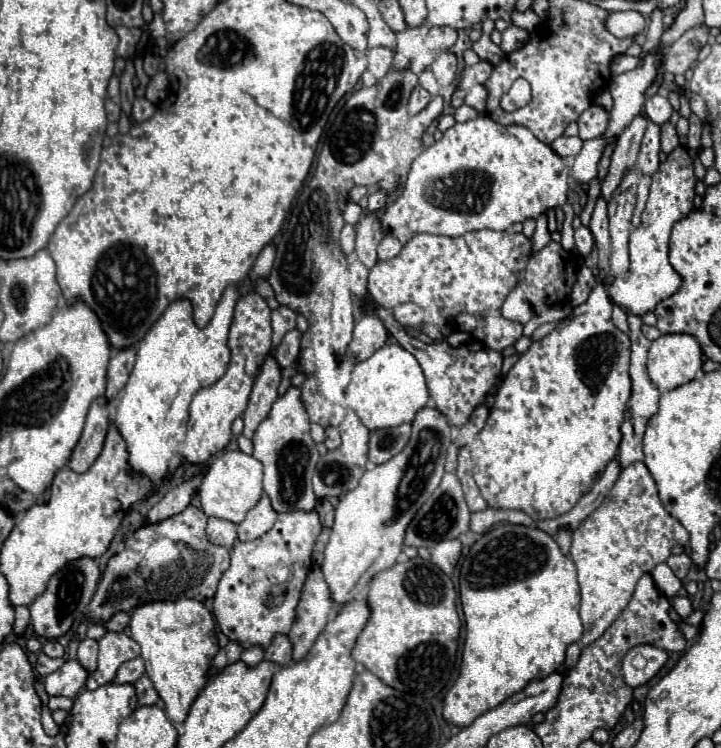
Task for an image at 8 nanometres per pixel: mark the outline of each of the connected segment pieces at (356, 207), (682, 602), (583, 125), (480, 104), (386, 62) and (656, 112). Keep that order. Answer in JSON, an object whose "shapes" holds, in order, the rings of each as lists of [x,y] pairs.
{"shapes":[[[[349,201],[347,203],[347,207],[345,207],[345,211],[343,211],[343,217],[345,217],[345,221],[347,223],[351,223],[351,225],[355,225],[357,221],[359,221],[359,217],[363,215],[363,209],[361,209],[361,205],[359,203],[353,203],[353,201]]],[[[673,597],[673,609],[683,617],[683,619],[687,619],[689,615],[691,615],[691,611],[693,611],[693,605],[691,605],[691,599],[689,597]]],[[[591,105],[587,111],[581,113],[581,117],[577,121],[579,123],[579,137],[581,139],[599,137],[605,131],[607,121],[609,121],[609,113],[599,105]]],[[[475,85],[467,95],[465,95],[465,103],[469,107],[473,107],[479,115],[485,113],[485,99],[487,99],[487,89],[483,85]]],[[[375,47],[367,51],[367,59],[369,59],[369,67],[367,71],[373,73],[377,79],[385,77],[391,69],[391,61],[393,61],[393,51],[387,47]]],[[[653,95],[653,97],[647,97],[647,101],[645,101],[645,113],[653,123],[663,125],[663,123],[669,121],[669,117],[673,113],[673,107],[671,107],[667,97]]]]}

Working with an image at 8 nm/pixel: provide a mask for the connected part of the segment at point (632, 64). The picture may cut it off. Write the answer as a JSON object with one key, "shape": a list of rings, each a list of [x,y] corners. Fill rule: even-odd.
{"shape":[[[625,53],[617,55],[613,59],[613,65],[611,65],[611,75],[621,75],[625,71],[631,71],[631,69],[637,67],[637,63],[639,63],[637,57],[631,57],[631,55],[625,55]]]}

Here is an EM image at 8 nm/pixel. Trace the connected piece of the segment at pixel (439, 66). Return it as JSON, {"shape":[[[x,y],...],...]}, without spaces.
{"shape":[[[451,51],[439,53],[439,57],[435,59],[431,69],[433,69],[435,79],[437,79],[437,83],[441,87],[451,85],[455,81],[455,77],[457,77],[457,57],[455,57],[455,53],[451,53]]]}

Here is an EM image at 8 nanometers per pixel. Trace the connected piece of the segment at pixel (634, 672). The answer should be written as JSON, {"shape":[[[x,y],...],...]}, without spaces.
{"shape":[[[637,645],[623,659],[623,677],[629,687],[645,685],[667,661],[667,651],[655,645]]]}

